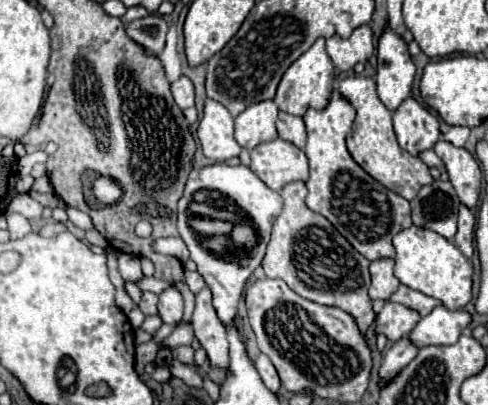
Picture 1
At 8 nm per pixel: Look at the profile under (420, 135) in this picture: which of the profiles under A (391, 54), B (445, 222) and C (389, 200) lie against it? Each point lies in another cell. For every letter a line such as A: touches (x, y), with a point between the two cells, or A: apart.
A: touches (401, 103)
B: apart
C: apart

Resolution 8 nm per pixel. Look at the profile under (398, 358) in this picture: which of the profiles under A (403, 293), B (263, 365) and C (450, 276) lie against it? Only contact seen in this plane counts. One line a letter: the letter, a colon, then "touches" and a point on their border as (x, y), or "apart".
A: apart
B: apart
C: apart

